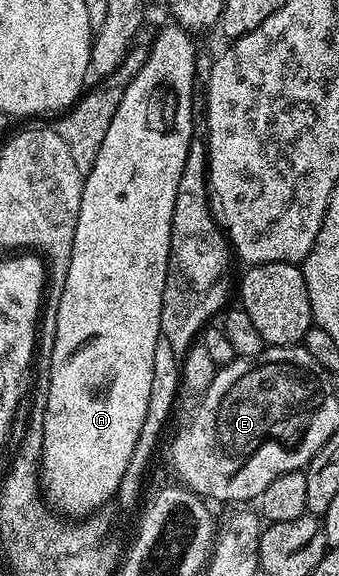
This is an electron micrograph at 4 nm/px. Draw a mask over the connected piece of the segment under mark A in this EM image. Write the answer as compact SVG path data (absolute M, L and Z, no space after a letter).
M169 22L154 38L149 57L130 78L129 85L121 88L119 106L81 188L71 262L55 318L55 346L47 357L49 393L45 399L40 470L44 499L67 518L84 518L116 497L147 417L155 346L161 337L175 194L179 194L179 178L183 178L183 166L195 139L193 79L197 76L197 48L192 39L176 22Z

